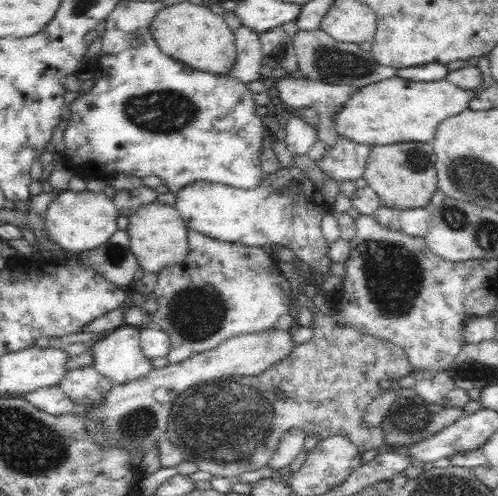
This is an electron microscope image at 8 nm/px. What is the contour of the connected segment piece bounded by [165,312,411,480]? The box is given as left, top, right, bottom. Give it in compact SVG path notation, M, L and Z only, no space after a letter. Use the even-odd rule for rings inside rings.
M321 312L314 313L313 336L308 342L294 345L294 348L285 356L282 360L279 360L276 364L273 364L270 368L264 370L256 376L231 376L222 379L214 379L205 383L196 384L182 392L180 396L176 398L174 405L171 406L171 413L169 416L168 430L166 430L165 437L167 437L176 448L182 452L182 460L190 461L196 464L197 470L204 470L204 472L210 472L213 476L225 476L228 479L235 480L242 472L250 472L252 470L258 470L263 466L269 464L270 459L276 452L277 444L281 439L281 436L288 432L291 428L300 428L308 436L316 436L318 440L322 440L330 435L346 435L357 447L361 453L372 448L379 448L384 445L384 431L381 427L364 428L362 425L362 418L364 418L364 412L372 400L376 398L377 394L382 390L379 386L381 379L400 380L405 375L410 374L410 366L407 358L407 354L403 348L398 345L392 344L386 339L379 339L375 336L362 334L351 326L337 326L333 319L332 312L328 315L323 315ZM282 391L286 395L285 399L278 399L275 392Z

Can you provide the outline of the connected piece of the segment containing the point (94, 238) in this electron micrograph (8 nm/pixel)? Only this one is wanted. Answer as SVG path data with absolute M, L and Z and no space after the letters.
M66 190L66 192L58 194L48 205L45 227L53 241L60 245L60 248L79 255L80 253L95 250L98 246L103 245L118 230L116 220L118 220L119 216L116 205L103 192L94 194L94 192L89 192L88 190L85 192Z

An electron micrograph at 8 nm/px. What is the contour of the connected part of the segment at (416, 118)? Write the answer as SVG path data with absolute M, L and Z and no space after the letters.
M394 75L354 91L336 114L336 131L348 141L370 146L432 142L438 124L468 109L468 102L480 91L480 87L470 90L460 88L445 78L435 81L411 81Z

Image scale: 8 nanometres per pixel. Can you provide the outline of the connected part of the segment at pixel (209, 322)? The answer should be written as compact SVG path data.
M192 229L187 232L187 239L189 246L185 260L158 272L152 292L158 303L157 311L151 314L152 321L169 336L171 347L166 357L172 364L212 350L233 336L272 329L274 323L289 310L293 299L290 283L282 277L278 264L264 252L264 248L216 240Z

